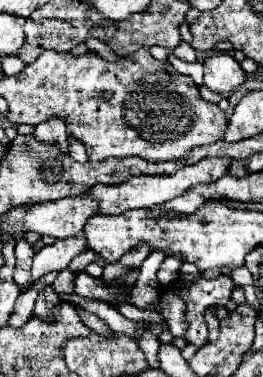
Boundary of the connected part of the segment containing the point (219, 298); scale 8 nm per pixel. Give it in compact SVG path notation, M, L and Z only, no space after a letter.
M220 275L214 279L196 279L194 283L180 283L180 285L168 285L170 291L178 293L186 299L186 321L190 329L186 331L184 339L196 347L202 347L208 343L208 328L204 320L204 313L212 305L226 305L230 301L230 295L238 287L232 277Z

